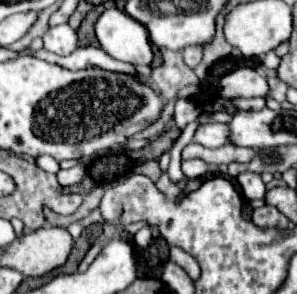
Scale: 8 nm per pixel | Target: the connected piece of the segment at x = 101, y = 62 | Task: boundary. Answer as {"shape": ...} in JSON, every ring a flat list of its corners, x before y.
{"shape":[[77,47,73,53,63,55,61,57,65,69,87,69,87,67,101,67,107,71,119,71,119,73,135,73,135,67,131,67,129,63,123,61,115,61,113,57,107,57,107,53,103,53,99,47]]}

